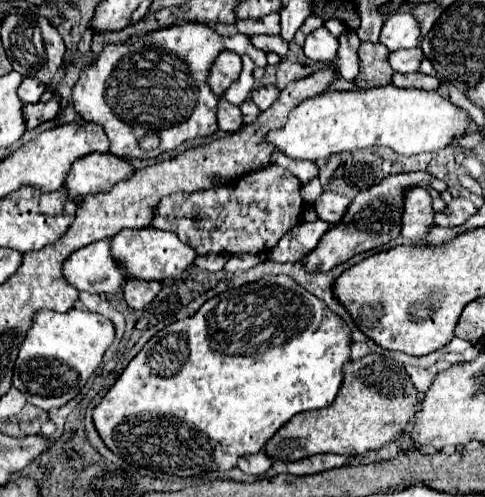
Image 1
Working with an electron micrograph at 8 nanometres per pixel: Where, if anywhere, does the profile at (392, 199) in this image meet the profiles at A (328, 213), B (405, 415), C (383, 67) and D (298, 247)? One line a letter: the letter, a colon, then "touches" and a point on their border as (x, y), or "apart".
A: touches (343, 215)
B: apart
C: apart
D: touches (318, 242)

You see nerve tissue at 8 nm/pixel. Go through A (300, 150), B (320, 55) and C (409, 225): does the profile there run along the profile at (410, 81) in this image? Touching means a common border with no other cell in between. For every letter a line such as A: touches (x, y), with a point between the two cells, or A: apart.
A: touches (413, 88)
B: apart
C: apart

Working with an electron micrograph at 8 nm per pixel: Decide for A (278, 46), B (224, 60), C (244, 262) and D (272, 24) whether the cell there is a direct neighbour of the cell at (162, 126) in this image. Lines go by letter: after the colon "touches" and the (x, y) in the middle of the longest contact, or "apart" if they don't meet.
A: touches (256, 46)
B: touches (233, 81)
C: apart
D: touches (244, 34)

